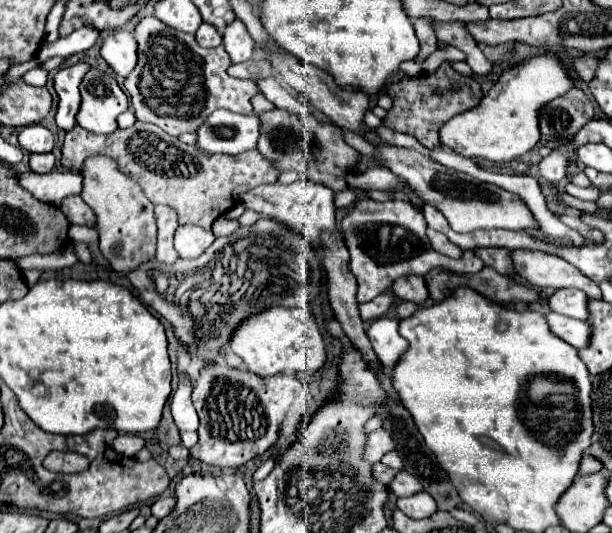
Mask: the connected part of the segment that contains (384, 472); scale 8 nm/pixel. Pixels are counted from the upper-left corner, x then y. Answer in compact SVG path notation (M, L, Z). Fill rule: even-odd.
M376 462L376 464L374 464L374 470L376 470L376 478L380 478L384 484L390 484L392 478L400 472L400 470L394 470L394 468L384 466L382 462Z

